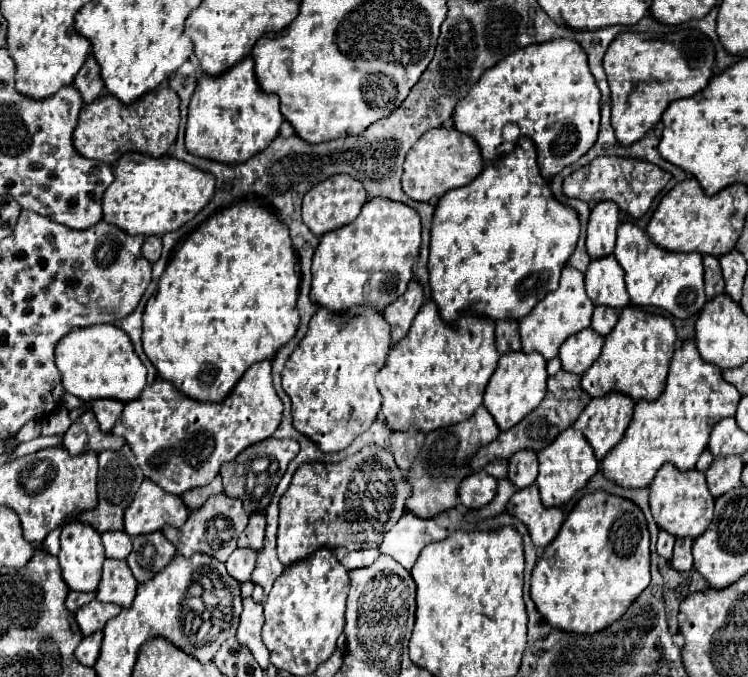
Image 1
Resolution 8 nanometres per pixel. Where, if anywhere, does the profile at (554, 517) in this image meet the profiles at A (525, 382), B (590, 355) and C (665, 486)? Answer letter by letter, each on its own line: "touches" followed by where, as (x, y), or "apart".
A: apart
B: apart
C: apart

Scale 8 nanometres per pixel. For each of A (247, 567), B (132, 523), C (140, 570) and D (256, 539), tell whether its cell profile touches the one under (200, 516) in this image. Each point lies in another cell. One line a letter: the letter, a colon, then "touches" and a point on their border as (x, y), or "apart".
A: touches (230, 554)
B: touches (177, 526)
C: touches (169, 541)
D: touches (243, 530)

